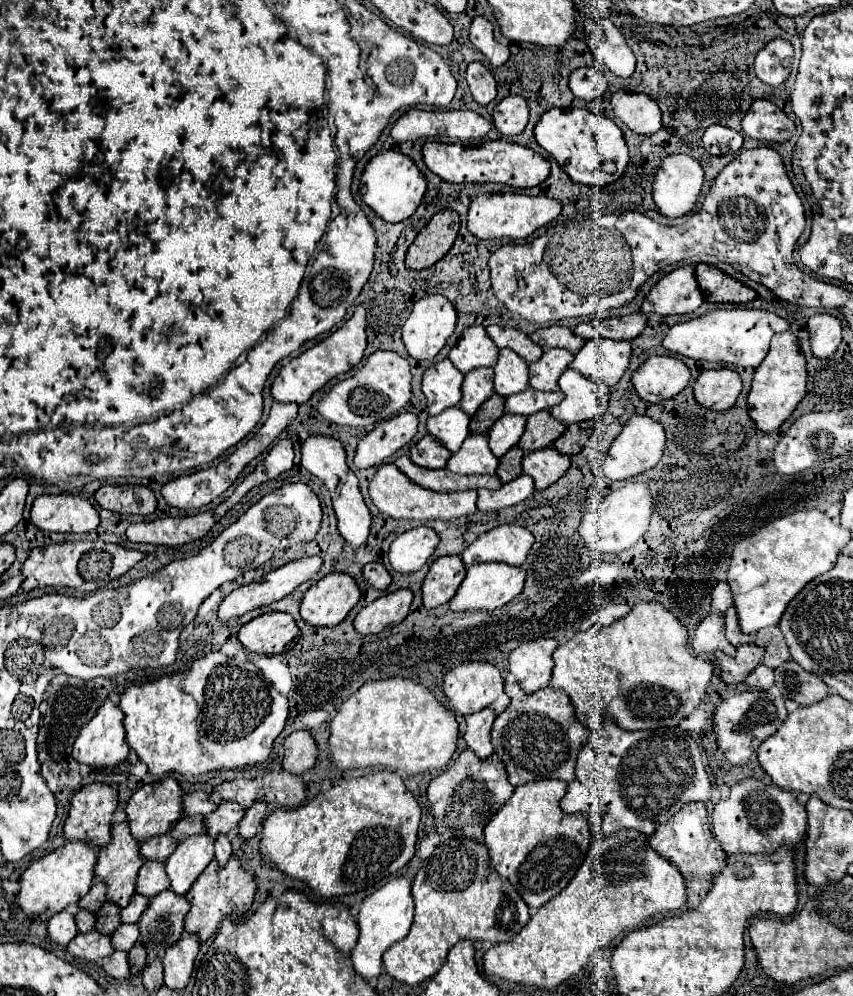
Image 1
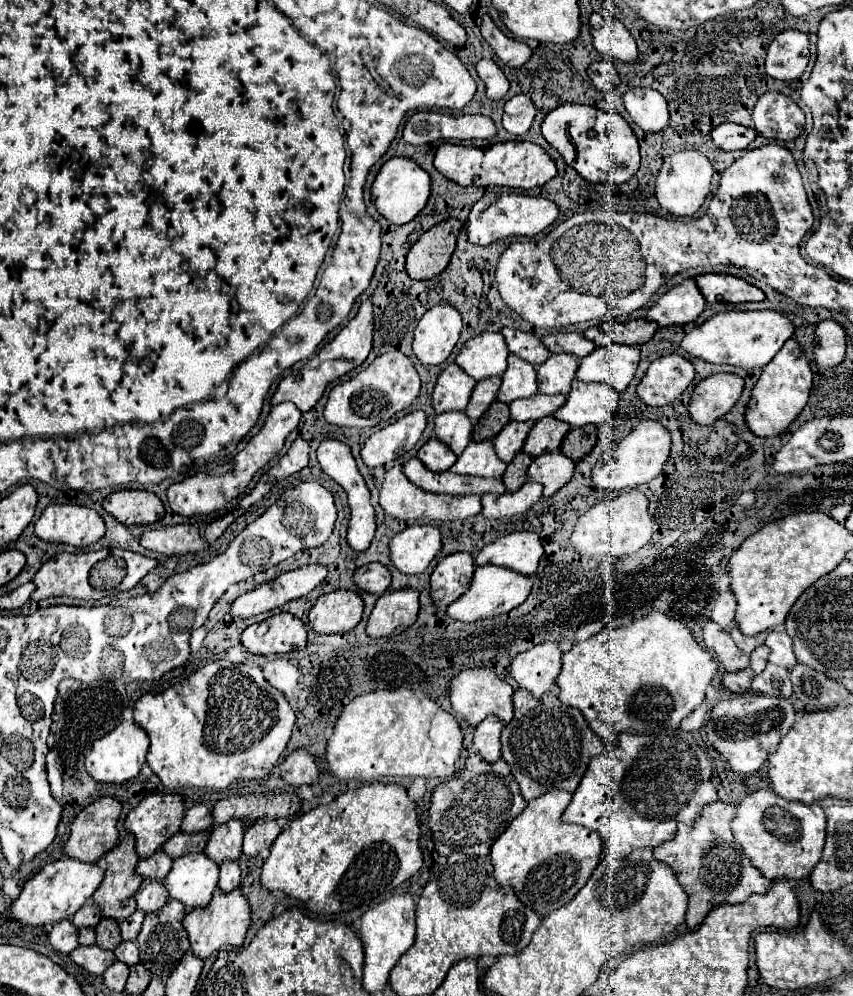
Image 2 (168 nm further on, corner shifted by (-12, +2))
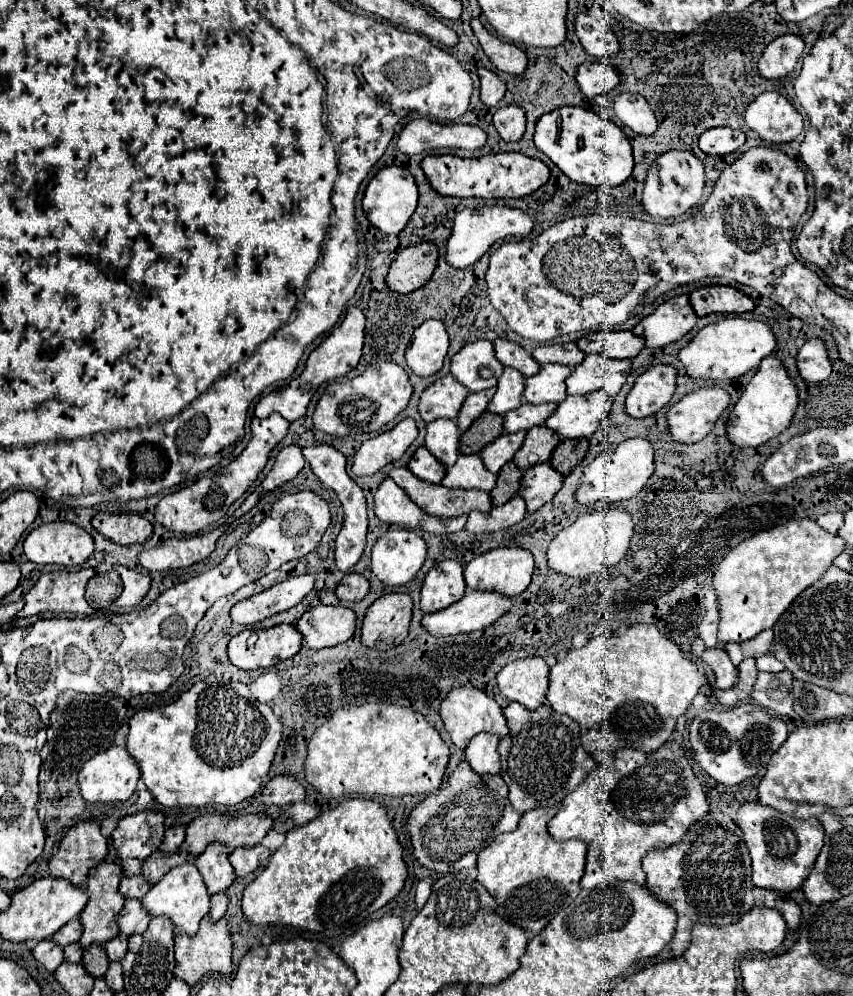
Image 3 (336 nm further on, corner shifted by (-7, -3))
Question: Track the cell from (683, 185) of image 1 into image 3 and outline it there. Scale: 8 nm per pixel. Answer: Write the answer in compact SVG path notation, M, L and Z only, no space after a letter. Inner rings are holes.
M666 151L648 169L642 193L642 207L648 215L656 219L680 217L700 201L702 189L704 189L702 161L696 159L690 151Z

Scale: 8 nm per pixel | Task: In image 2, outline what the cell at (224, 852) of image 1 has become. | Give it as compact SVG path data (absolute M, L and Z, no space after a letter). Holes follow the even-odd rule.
M229 860L229 862L221 864L221 874L219 874L219 884L217 886L223 892L235 890L239 886L239 874L241 874L241 870L239 870L239 864L237 862Z

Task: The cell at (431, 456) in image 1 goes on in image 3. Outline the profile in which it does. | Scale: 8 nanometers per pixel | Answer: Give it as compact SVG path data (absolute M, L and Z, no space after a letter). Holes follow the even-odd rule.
M418 447L418 451L414 453L414 457L408 463L408 469L422 481L428 483L440 483L446 469L442 467L440 461L436 461L436 457L426 449L426 447Z

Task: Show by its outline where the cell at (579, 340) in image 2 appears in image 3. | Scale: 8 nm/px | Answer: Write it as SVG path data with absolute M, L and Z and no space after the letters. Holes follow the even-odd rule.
M556 343L556 345L540 345L532 351L532 357L540 363L560 363L566 367L576 367L578 363L582 363L584 353L576 347L576 343Z

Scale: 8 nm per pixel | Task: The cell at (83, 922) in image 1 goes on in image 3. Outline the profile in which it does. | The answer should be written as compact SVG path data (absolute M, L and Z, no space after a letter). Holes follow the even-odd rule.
M72 943L72 945L64 947L64 961L68 961L68 963L80 963L82 961L82 947L80 947L80 943Z

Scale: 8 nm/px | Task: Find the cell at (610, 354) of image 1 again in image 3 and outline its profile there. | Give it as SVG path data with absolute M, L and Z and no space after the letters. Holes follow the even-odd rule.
M586 355L580 365L574 367L566 379L568 395L586 395L592 391L606 391L608 397L614 397L630 373L630 359L608 359L600 355Z

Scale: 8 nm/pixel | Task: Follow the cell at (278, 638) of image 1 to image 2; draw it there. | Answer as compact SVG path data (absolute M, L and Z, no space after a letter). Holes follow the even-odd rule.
M281 612L245 628L241 642L253 654L287 654L305 648L307 630L297 616Z

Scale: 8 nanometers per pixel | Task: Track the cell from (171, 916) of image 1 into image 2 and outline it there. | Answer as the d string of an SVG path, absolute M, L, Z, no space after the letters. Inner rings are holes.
M169 900L165 908L161 908L161 912L145 916L137 942L139 942L141 964L145 964L145 968L149 968L153 976L161 976L163 980L167 980L173 968L177 968L177 964L181 962L183 954L189 950L189 934L183 928L183 918L185 918L185 906L177 904L177 900Z

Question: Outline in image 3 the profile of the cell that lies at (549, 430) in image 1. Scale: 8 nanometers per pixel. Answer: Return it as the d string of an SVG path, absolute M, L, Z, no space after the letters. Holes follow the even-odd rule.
M546 425L532 427L526 433L526 439L524 439L522 447L514 455L514 463L522 471L532 467L534 463L546 463L550 459L550 453L554 451L554 447L558 443L560 443L560 437L552 429L548 429Z

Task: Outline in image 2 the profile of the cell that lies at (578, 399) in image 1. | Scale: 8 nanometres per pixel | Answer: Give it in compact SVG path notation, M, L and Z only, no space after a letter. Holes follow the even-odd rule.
M573 380L567 402L553 414L557 420L579 428L585 424L603 424L617 412L619 394L601 382L581 382Z

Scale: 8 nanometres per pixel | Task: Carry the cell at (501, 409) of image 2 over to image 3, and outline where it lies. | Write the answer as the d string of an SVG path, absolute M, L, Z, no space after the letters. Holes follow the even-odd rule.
M486 411L470 425L468 431L462 433L458 451L462 455L476 455L486 445L490 445L494 439L498 439L502 433L504 433L502 415L492 415Z

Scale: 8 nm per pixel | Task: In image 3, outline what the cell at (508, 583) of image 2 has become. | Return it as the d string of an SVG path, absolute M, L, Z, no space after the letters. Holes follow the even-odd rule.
M466 591L460 601L446 607L444 611L436 611L422 617L422 627L434 635L434 637L448 637L448 635L460 635L460 633L472 633L478 629L484 629L492 625L498 617L502 617L512 607L512 601L500 593L488 593L488 591Z

